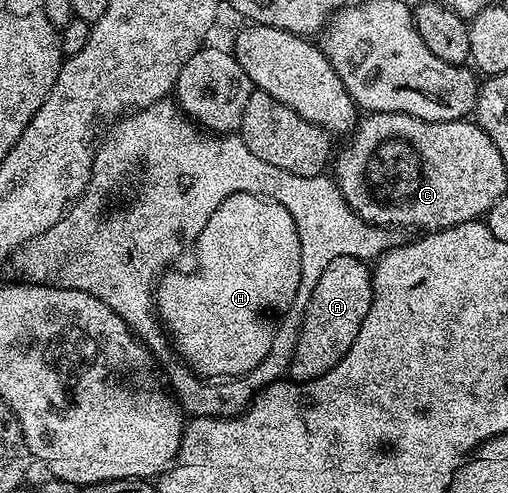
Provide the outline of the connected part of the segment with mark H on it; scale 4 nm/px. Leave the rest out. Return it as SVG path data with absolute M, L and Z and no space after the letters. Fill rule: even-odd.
M238 192L230 195L229 198L225 198L221 206L206 220L205 229L202 230L196 240L195 250L197 250L197 258L203 266L203 274L175 272L176 270L164 272L153 292L158 319L170 335L171 332L175 335L173 344L178 355L186 360L191 365L191 369L199 373L200 376L204 378L238 378L244 376L246 372L253 370L253 366L257 366L263 361L265 354L269 354L269 346L273 346L275 341L276 317L286 311L286 308L296 296L297 286L300 285L300 235L297 234L296 222L293 220L293 216L289 214L289 210L277 203L276 200L270 200L254 192Z

